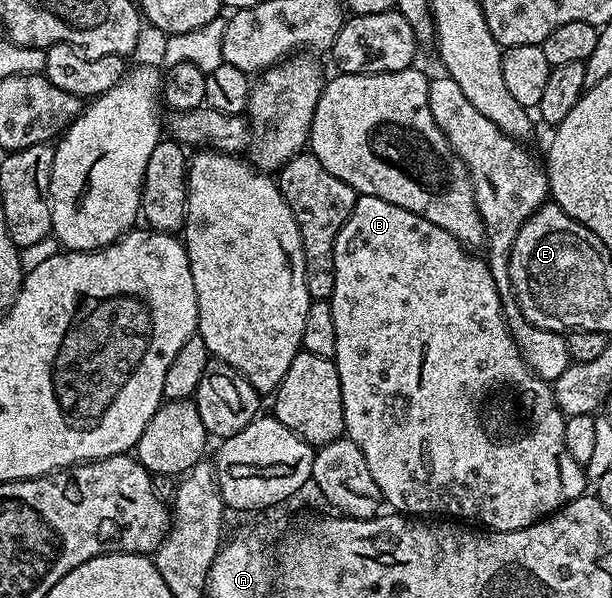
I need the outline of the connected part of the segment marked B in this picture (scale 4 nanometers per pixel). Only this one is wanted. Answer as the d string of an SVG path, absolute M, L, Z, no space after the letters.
M358 196L347 223L343 223L333 244L331 271L335 275L331 298L335 315L335 360L343 391L345 431L359 451L363 451L367 471L371 471L378 494L384 504L385 501L389 504L390 510L401 515L440 515L445 519L464 519L486 530L502 533L533 525L586 492L586 470L571 455L571 451L567 451L567 443L563 439L566 416L555 403L552 384L539 379L539 375L527 367L523 355L519 355L515 339L505 322L505 307L499 299L499 291L495 291L495 279L491 279L488 261L462 245L455 235L443 227L435 227L435 223L403 207L395 207L395 203L387 203L378 197Z

